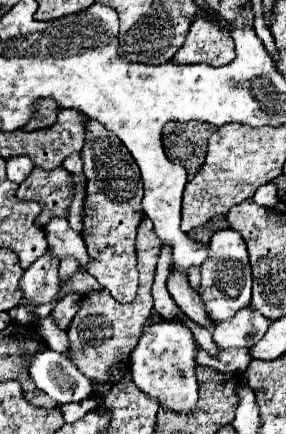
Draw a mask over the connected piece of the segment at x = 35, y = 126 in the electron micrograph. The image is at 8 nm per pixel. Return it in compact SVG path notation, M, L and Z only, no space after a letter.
M40 100L40 102L38 102L36 116L30 120L30 124L24 126L24 130L26 130L26 132L34 132L34 130L50 128L50 126L56 122L60 110L62 110L62 108L56 104L56 100Z

